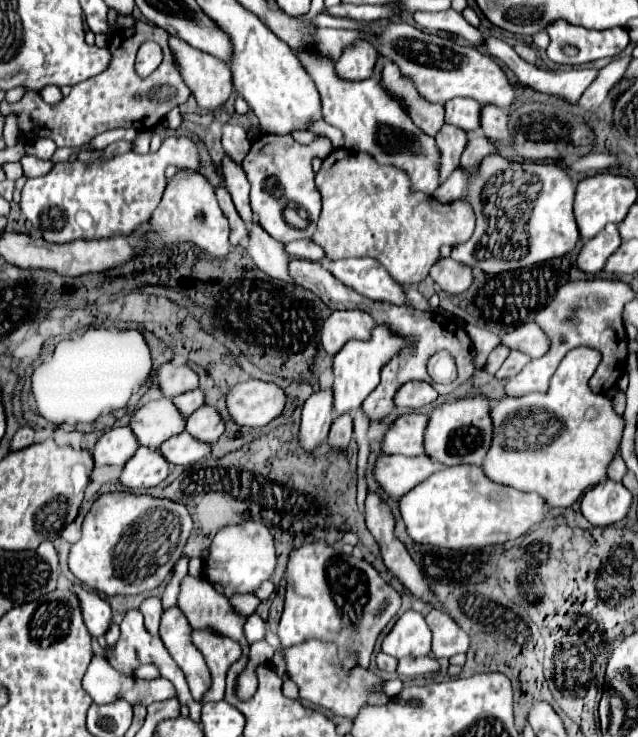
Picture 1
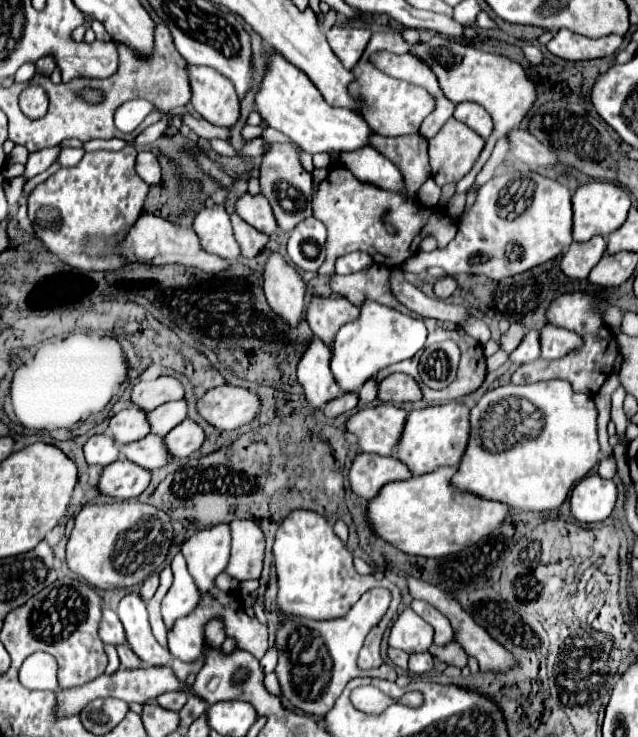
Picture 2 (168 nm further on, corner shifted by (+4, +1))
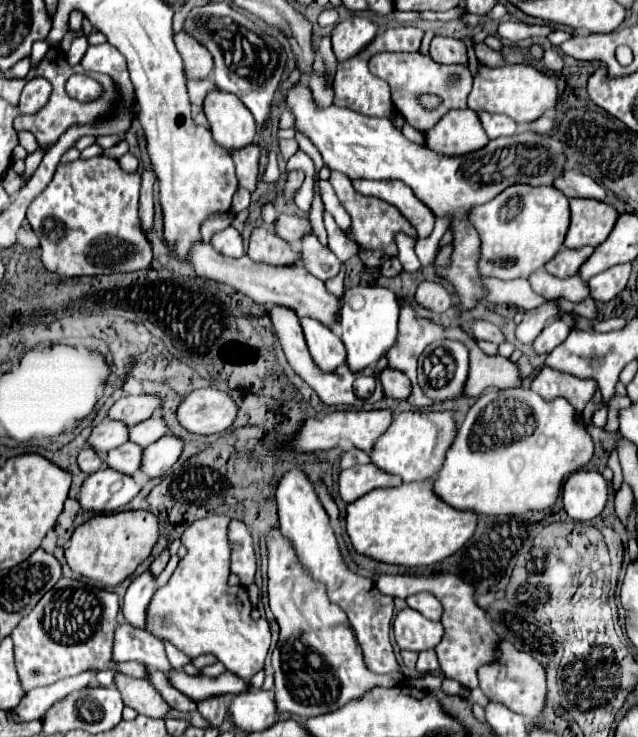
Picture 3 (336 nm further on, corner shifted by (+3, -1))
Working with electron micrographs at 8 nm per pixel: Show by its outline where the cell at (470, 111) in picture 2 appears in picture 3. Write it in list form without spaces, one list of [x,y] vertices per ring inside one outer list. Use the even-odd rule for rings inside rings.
[[[478,113],[478,115],[490,139],[496,139],[502,135],[514,135],[520,129],[518,123],[514,123],[508,115],[492,115],[492,113]]]

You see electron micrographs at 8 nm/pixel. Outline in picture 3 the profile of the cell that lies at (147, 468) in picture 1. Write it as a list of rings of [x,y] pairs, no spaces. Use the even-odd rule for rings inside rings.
[[[98,469],[80,487],[78,503],[82,511],[112,513],[118,507],[130,503],[138,491],[140,485],[132,477],[114,473],[114,469]]]

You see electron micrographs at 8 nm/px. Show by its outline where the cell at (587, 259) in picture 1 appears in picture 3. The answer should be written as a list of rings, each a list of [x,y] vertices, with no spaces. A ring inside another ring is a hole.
[[[582,247],[582,249],[560,249],[556,257],[552,257],[544,267],[548,273],[556,277],[572,277],[578,273],[580,265],[594,253],[594,247]]]

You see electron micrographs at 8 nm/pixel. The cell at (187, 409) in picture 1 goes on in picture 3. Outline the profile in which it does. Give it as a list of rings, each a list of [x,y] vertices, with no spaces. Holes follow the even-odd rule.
[[[152,415],[150,419],[134,425],[128,431],[128,437],[132,443],[140,445],[140,447],[148,447],[150,443],[154,443],[156,439],[160,439],[162,435],[166,435],[166,425],[162,421],[160,415]]]

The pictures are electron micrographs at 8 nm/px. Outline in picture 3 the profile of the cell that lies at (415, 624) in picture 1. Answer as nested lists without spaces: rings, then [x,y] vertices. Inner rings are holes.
[[[406,607],[394,619],[394,637],[400,649],[424,651],[434,649],[444,635],[444,627],[438,621],[426,619],[422,613]]]

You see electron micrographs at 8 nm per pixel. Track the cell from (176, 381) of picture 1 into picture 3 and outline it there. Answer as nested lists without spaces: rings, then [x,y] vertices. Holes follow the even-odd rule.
[[[128,395],[118,399],[110,411],[108,411],[108,419],[112,421],[122,421],[128,427],[138,425],[140,421],[148,419],[154,409],[160,407],[160,399],[154,395]]]

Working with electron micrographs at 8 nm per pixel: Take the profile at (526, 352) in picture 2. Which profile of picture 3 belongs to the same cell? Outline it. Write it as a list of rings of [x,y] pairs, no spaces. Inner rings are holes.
[[[564,313],[560,319],[556,319],[550,325],[546,325],[546,329],[534,341],[536,353],[550,353],[554,347],[558,347],[568,337],[568,333],[574,327],[576,327],[574,313]]]

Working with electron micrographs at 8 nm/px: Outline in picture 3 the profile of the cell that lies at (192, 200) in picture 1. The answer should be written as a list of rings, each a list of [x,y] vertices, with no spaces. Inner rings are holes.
[[[228,227],[228,229],[220,231],[220,233],[216,233],[216,235],[212,237],[212,247],[214,247],[218,253],[222,253],[222,255],[226,255],[226,257],[232,257],[232,259],[244,255],[242,235],[240,235],[234,227]]]

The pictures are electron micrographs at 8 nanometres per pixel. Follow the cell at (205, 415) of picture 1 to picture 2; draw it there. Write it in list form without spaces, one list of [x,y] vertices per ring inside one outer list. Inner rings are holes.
[[[189,417],[165,435],[165,443],[169,445],[173,459],[181,459],[181,457],[195,453],[203,445],[203,441],[205,441],[203,427]]]

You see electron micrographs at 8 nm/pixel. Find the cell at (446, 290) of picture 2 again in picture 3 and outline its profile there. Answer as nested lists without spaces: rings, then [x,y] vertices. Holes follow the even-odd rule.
[[[424,281],[418,285],[416,291],[416,303],[422,305],[428,311],[434,313],[444,313],[452,307],[452,295],[450,291],[438,283],[438,281]]]

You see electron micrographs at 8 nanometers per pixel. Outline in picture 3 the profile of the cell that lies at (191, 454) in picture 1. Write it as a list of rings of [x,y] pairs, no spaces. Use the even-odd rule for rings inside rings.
[[[130,441],[126,445],[120,445],[120,447],[112,449],[104,459],[106,467],[110,467],[114,471],[120,471],[124,475],[134,475],[138,471],[140,461],[142,461],[142,447],[130,443]]]

